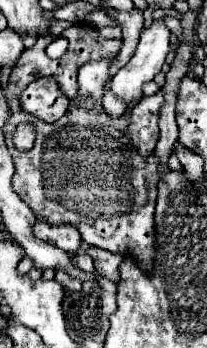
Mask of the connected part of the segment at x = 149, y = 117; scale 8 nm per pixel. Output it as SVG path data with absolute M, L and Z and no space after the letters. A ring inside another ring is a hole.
M159 88L157 94L145 96L133 110L131 110L131 122L129 122L129 134L141 156L149 156L155 150L157 144L157 122L159 122L159 110L163 106L163 88Z

